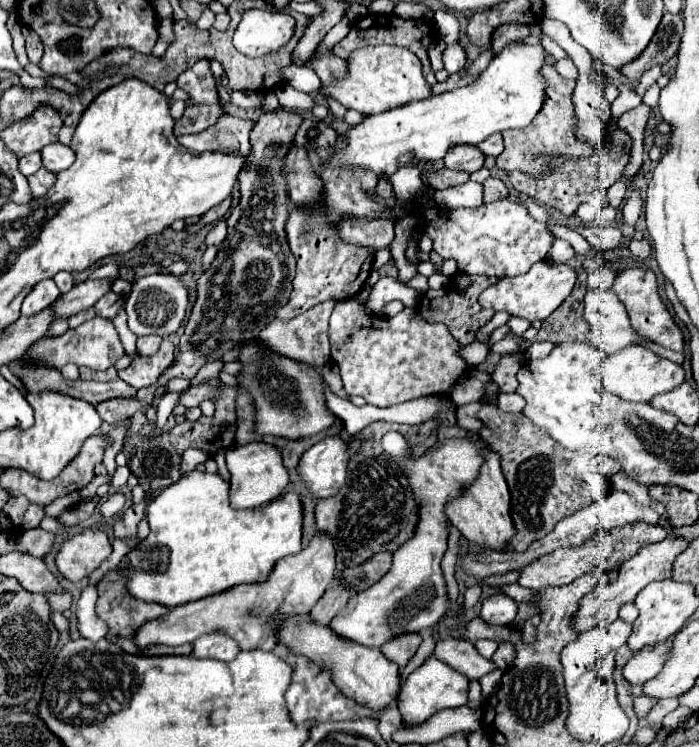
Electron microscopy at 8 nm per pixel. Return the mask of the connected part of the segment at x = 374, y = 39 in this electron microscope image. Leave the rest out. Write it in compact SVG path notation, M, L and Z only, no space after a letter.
M390 12L390 14L368 14L368 16L360 18L358 22L350 24L350 32L346 34L346 38L342 38L342 40L334 46L334 54L338 54L340 58L348 60L350 52L354 52L354 50L358 50L358 48L364 48L364 46L368 46L368 44L396 44L396 46L404 46L404 48L412 50L412 52L420 58L420 62L422 62L422 66L424 66L424 78L426 78L426 82L432 86L432 84L436 84L436 78L434 78L432 68L430 68L428 48L430 48L430 44L434 42L436 34L438 34L438 32L436 32L434 24L432 24L432 22L426 22L426 20L404 20L404 18L400 18L398 14L394 14L394 12Z

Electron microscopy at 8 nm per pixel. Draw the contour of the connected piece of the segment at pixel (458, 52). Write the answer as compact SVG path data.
M448 44L444 50L444 68L454 74L466 66L466 50L460 44Z

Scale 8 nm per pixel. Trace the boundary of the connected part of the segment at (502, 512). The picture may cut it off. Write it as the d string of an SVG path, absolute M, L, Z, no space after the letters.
M488 450L484 456L486 464L480 468L478 478L464 490L462 496L458 496L454 502L446 506L446 514L468 542L480 548L504 550L510 544L512 536L516 534L516 526L510 518L510 492L502 476L500 456L492 450Z

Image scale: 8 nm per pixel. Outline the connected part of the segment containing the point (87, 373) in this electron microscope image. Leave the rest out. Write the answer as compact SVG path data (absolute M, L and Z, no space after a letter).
M112 366L108 370L86 370L80 368L80 378L82 380L98 380L98 382L110 382L118 378L118 370Z

